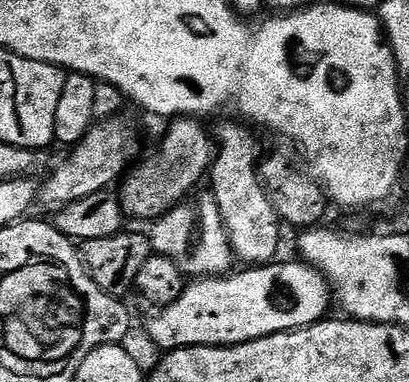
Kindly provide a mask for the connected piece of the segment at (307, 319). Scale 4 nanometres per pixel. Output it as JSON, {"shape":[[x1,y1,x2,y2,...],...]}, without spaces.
{"shape":[[281,259,276,263,270,263,268,265,242,268,242,273,233,271,228,275,203,277,194,280,192,283,186,284,183,295,179,295,179,299,175,299,175,303,158,308,156,312,154,312,157,314,155,314,149,321,150,339,161,348,161,351,186,349,187,347,199,347,200,345,238,345,239,343,247,343,248,341,254,341,255,339,270,337,276,333,289,333,293,329,306,329,308,325,314,325,317,321,326,320,328,313,325,312,329,309,329,301,331,305,331,286,318,269,314,269,313,266,308,263,302,263,300,260,297,261,284,261,284,259]]}

